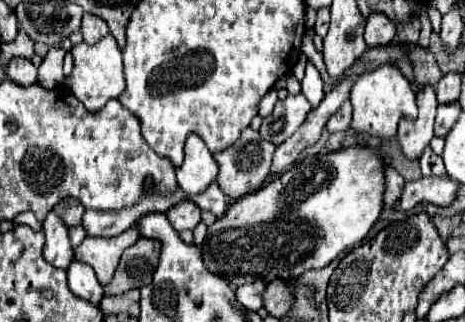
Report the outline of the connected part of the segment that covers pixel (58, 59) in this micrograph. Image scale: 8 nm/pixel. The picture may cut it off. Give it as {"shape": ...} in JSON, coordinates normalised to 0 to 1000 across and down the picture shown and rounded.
{"shape":[[[129,143],[108,149],[108,161],[95,174],[95,193],[82,205],[82,261],[95,273],[120,273],[138,248],[133,193],[138,193],[138,155]]]}

